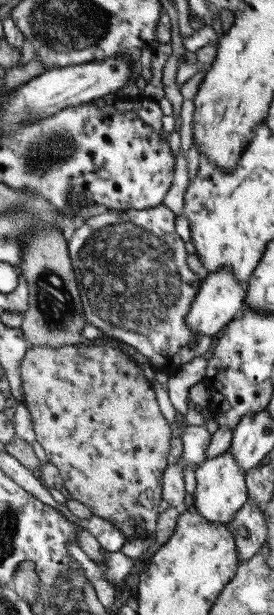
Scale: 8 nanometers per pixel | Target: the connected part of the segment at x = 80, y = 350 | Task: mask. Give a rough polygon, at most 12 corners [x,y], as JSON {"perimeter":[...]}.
{"perimeter":[[29,347],[35,441],[71,498],[153,535],[171,430],[121,350]]}

